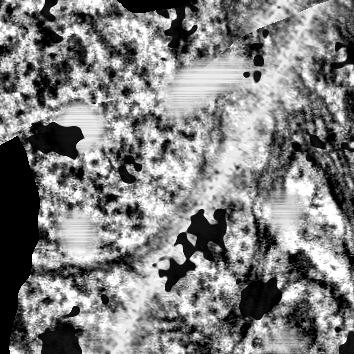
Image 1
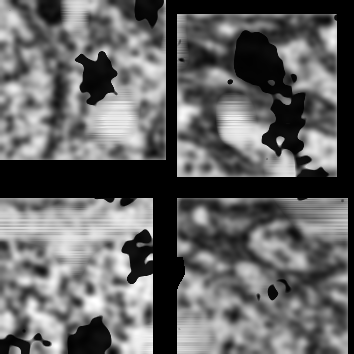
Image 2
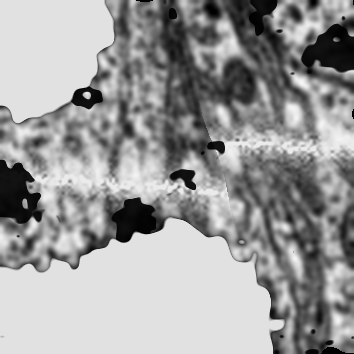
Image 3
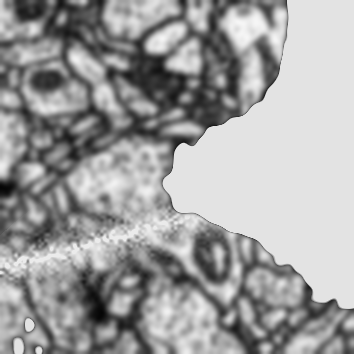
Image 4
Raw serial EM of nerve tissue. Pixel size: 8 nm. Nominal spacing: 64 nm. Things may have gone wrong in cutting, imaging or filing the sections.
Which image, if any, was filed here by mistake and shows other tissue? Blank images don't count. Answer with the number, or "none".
4

